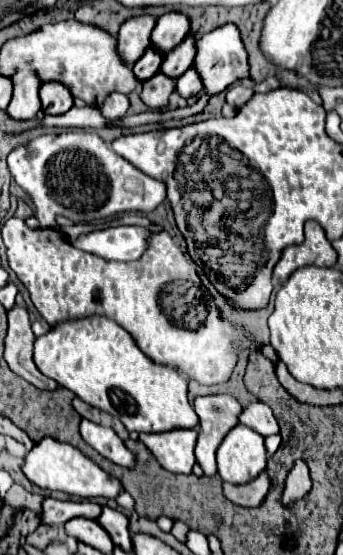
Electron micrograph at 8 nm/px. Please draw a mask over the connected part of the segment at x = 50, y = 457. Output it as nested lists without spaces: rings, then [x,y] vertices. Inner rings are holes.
[[[42,438],[40,442],[36,442],[36,446],[24,458],[22,472],[32,484],[36,484],[40,488],[66,492],[66,494],[80,496],[80,498],[96,498],[96,496],[116,498],[118,492],[122,490],[122,486],[116,478],[112,478],[102,468],[98,468],[78,448],[74,448],[66,442],[56,442],[52,438]]]

